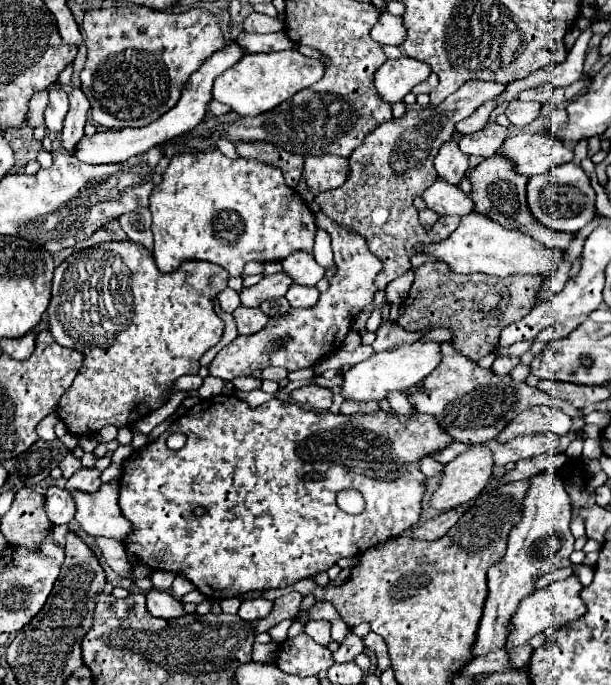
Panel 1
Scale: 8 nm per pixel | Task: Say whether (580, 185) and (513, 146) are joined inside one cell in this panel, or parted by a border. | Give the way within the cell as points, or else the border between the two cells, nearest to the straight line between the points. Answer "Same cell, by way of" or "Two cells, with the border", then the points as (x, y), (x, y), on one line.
Two cells, with the border (528, 178), (547, 173), (548, 171), (551, 171), (552, 169), (554, 169), (554, 167), (557, 167), (558, 165), (563, 165), (564, 163), (572, 162)

